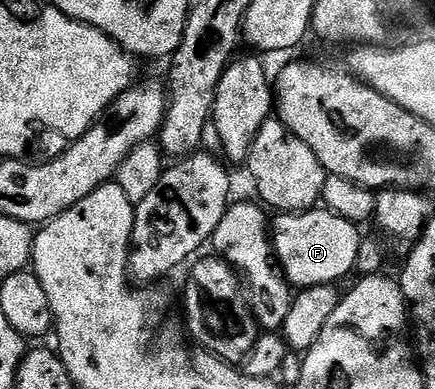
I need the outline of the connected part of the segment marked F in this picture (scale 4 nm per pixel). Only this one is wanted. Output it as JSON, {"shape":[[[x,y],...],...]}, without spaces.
{"shape":[[[325,207],[307,209],[305,213],[284,213],[275,218],[272,252],[291,286],[307,289],[313,285],[334,285],[341,277],[355,272],[356,255],[363,239],[359,226]]]}

